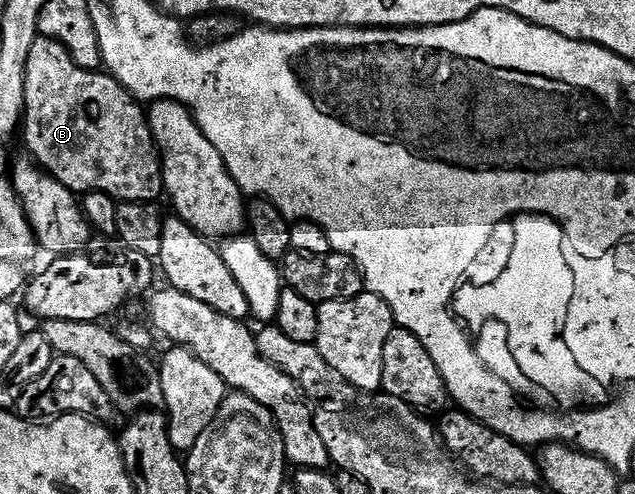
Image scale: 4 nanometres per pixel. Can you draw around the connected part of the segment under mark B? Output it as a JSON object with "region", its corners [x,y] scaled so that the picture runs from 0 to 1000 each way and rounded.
{"region":[[[60,75],[43,107],[36,269],[50,328],[107,387],[169,391],[200,411],[241,411],[255,401],[260,368],[254,356],[254,316],[235,259],[231,225],[186,160],[157,142],[134,144],[85,79]]]}

